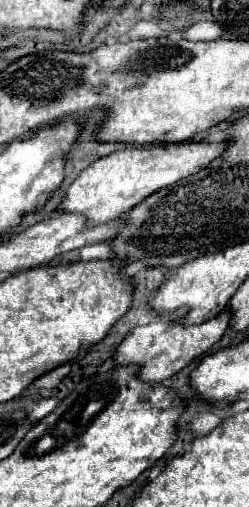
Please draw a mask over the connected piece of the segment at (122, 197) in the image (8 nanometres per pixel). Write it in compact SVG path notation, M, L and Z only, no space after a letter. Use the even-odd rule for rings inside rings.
M225 142L219 144L165 144L165 146L149 146L149 148L125 148L95 160L89 168L85 168L79 178L69 186L59 204L57 212L81 214L87 218L89 226L107 224L125 210L137 206L137 202L145 200L149 194L163 186L171 186L203 168L209 166L213 158L217 158L225 150Z

